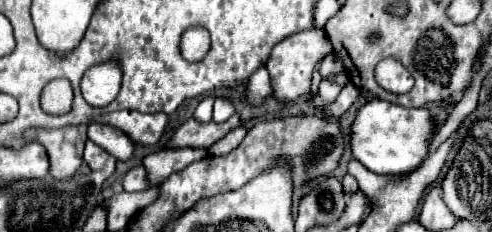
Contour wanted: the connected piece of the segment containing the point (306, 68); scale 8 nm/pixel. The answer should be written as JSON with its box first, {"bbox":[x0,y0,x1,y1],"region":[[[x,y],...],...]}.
{"bbox":[266,30,332,102],"region":[[[308,30],[308,32],[298,32],[292,34],[288,38],[284,38],[282,42],[278,42],[272,52],[270,58],[266,62],[266,68],[270,72],[272,78],[272,88],[274,88],[274,96],[280,102],[288,102],[294,100],[298,96],[304,96],[310,92],[310,80],[312,80],[312,70],[314,64],[322,58],[328,56],[332,52],[332,44],[326,36],[324,30]]]}

